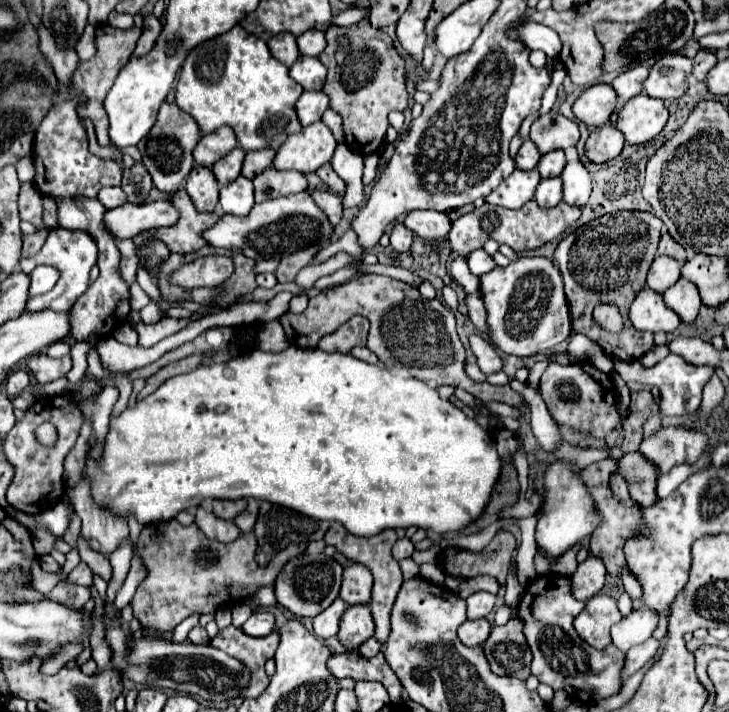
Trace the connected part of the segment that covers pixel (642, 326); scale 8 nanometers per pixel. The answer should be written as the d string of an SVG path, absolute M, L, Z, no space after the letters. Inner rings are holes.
M644 288L638 292L636 300L630 306L630 322L636 330L644 330L644 332L674 332L680 324L680 318L676 316L676 312L672 312L662 296L658 292L652 292L650 288Z

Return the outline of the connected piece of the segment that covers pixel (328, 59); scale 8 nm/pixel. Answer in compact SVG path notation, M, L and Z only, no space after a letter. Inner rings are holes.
M362 20L348 28L340 28L332 24L326 30L325 38L327 46L320 54L320 60L328 66L328 78L324 84L324 92L330 96L330 108L338 112L344 120L346 144L352 150L362 150L364 154L370 154L370 150L374 150L370 148L374 138L376 138L376 150L384 142L386 130L390 126L388 112L408 108L404 60L394 48L392 38L378 28L372 28L368 20ZM340 36L348 36L348 46L338 44ZM342 76L344 76L344 82L342 82ZM344 84L356 90L348 90Z

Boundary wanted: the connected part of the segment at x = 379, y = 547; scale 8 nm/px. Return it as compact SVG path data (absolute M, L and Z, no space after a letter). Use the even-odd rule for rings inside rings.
M334 522L330 526L330 530L326 532L326 536L324 536L324 542L326 544L334 546L342 556L350 558L352 562L364 564L372 572L372 576L374 576L374 592L372 592L372 600L370 600L370 610L372 610L372 618L374 618L374 624L376 624L376 638L380 642L386 642L386 638L390 634L390 610L392 610L394 600L396 600L396 594L398 594L398 590L400 590L400 586L404 582L402 580L402 570L400 570L396 558L390 552L396 540L398 540L398 536L396 536L396 530L392 530L392 528L380 532L378 536L364 538L364 536L352 536L338 522Z

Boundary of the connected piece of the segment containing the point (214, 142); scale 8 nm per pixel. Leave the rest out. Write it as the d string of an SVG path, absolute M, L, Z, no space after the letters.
M218 128L216 132L210 132L208 136L200 138L198 146L194 148L194 162L200 166L212 166L236 146L238 144L232 128Z

